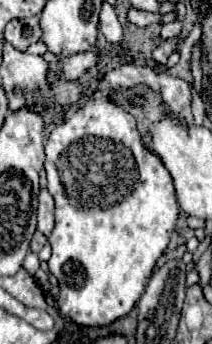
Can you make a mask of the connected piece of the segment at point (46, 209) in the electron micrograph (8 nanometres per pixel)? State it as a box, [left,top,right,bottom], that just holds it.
[37,189,53,237]

